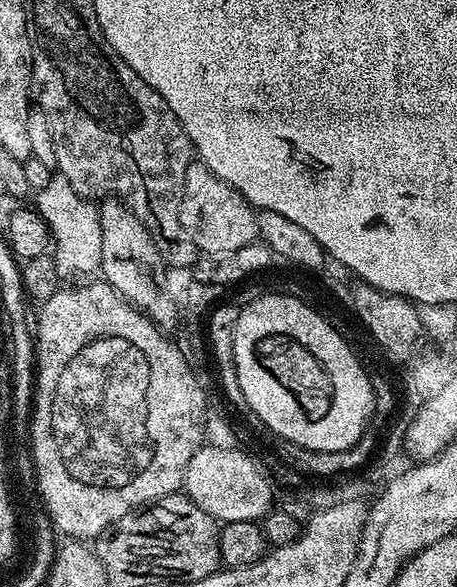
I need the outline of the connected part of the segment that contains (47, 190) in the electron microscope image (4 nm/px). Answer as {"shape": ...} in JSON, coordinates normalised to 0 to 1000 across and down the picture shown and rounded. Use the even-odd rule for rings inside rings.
{"shape":[[[129,296],[112,298],[96,317],[77,329],[74,354],[94,368],[116,402],[114,434],[133,479],[158,480],[175,468],[188,474],[219,460],[223,392],[217,356],[155,320],[153,310]],[[206,465],[208,467],[201,467]]]}

